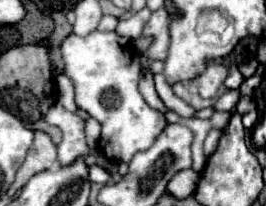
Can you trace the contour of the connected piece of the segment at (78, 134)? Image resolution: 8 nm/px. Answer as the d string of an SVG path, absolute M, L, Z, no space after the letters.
M60 103L50 107L46 113L46 121L50 125L60 127L62 141L58 145L58 161L62 167L72 165L78 157L86 157L86 165L96 165L96 151L86 145L84 137L84 119L80 119L76 113L66 111Z

